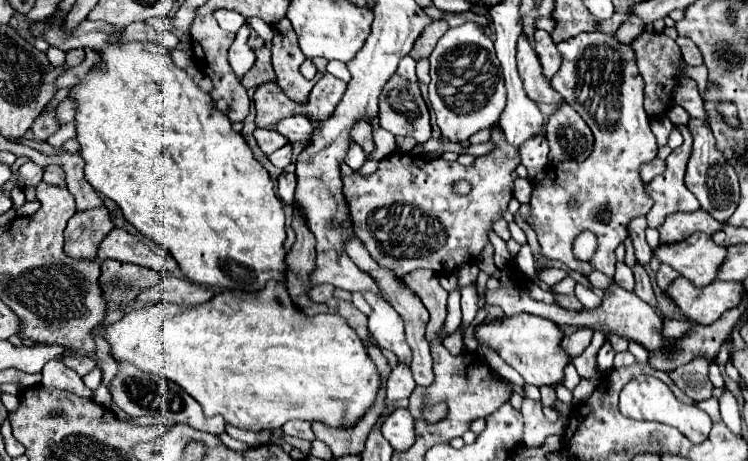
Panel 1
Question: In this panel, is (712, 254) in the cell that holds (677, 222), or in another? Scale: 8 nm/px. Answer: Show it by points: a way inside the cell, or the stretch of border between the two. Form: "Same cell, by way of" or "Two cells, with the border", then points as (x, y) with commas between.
Two cells, with the border (661, 244), (677, 243), (680, 241), (684, 241), (684, 239), (688, 239), (688, 237), (691, 237), (695, 234), (706, 234), (711, 236)

